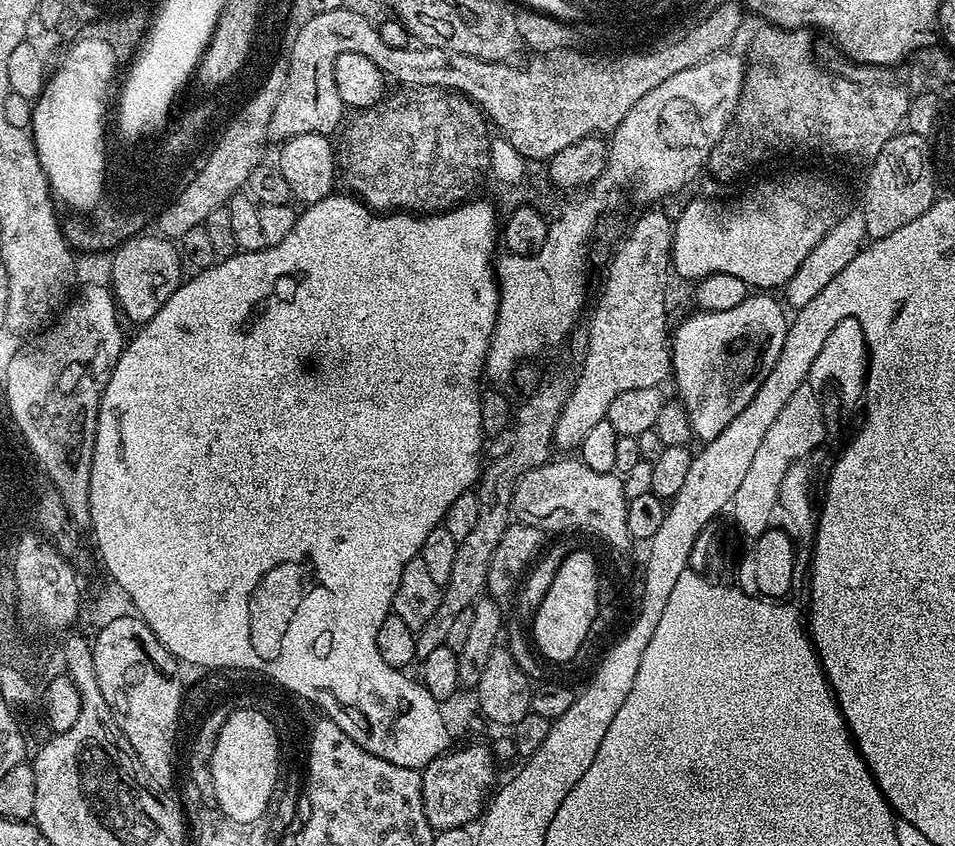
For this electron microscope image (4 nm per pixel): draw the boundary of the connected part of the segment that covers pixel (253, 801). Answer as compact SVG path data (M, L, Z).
M241 710L240 716L232 716L224 732L218 734L216 756L211 760L210 792L217 808L232 812L235 820L252 820L264 808L268 792L272 792L272 776L276 776L276 736L272 736L272 727L264 716L256 716L256 711Z

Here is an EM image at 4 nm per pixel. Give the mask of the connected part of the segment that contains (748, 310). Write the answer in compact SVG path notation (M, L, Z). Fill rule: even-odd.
M750 294L730 310L696 314L700 316L682 321L677 328L675 325L670 336L671 375L674 380L676 376L677 397L688 412L697 441L718 438L750 406L750 398L758 394L758 386L774 370L786 342L790 316L785 305L772 296Z

